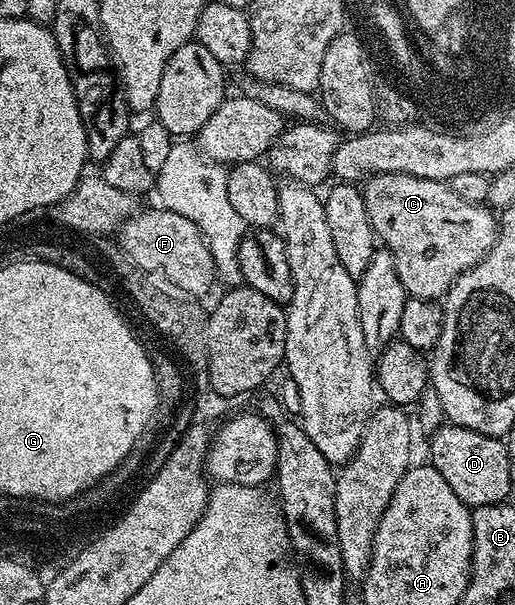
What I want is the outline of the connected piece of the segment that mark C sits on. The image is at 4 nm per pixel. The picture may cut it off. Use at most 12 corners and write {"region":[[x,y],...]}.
{"region":[[364,179],[410,298],[440,299],[497,239],[448,181]]}

